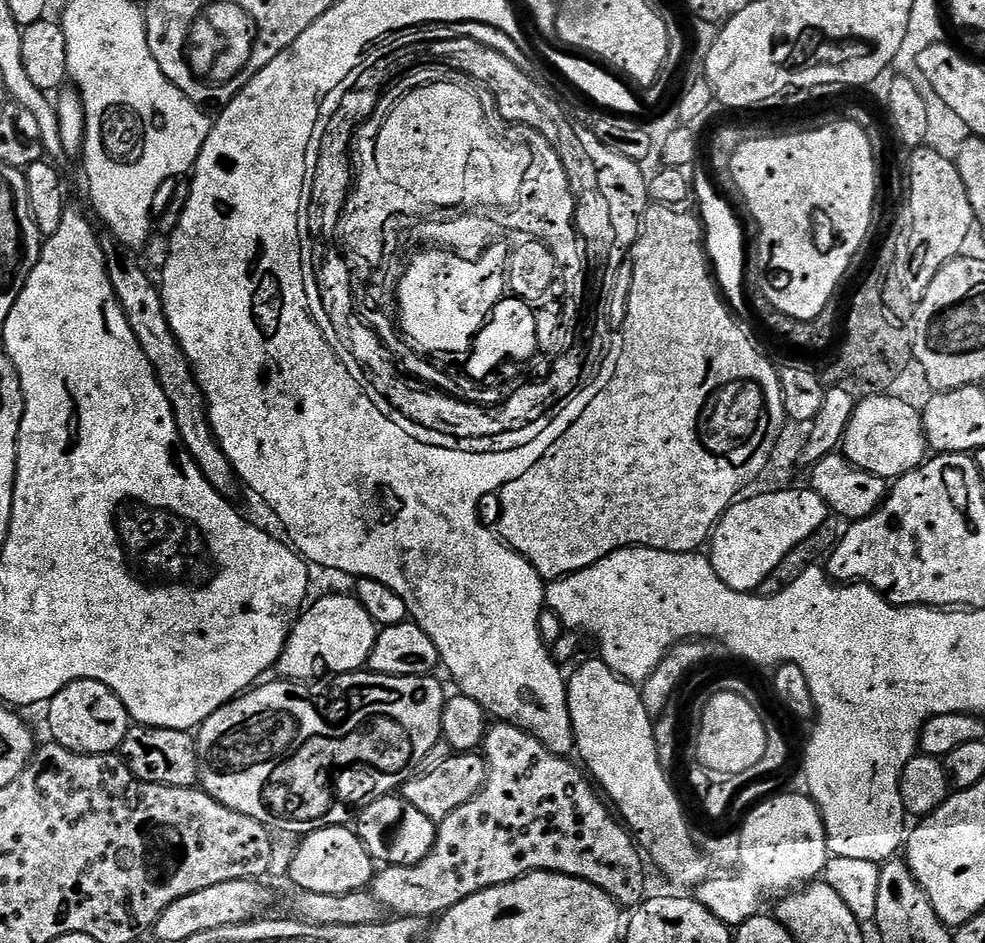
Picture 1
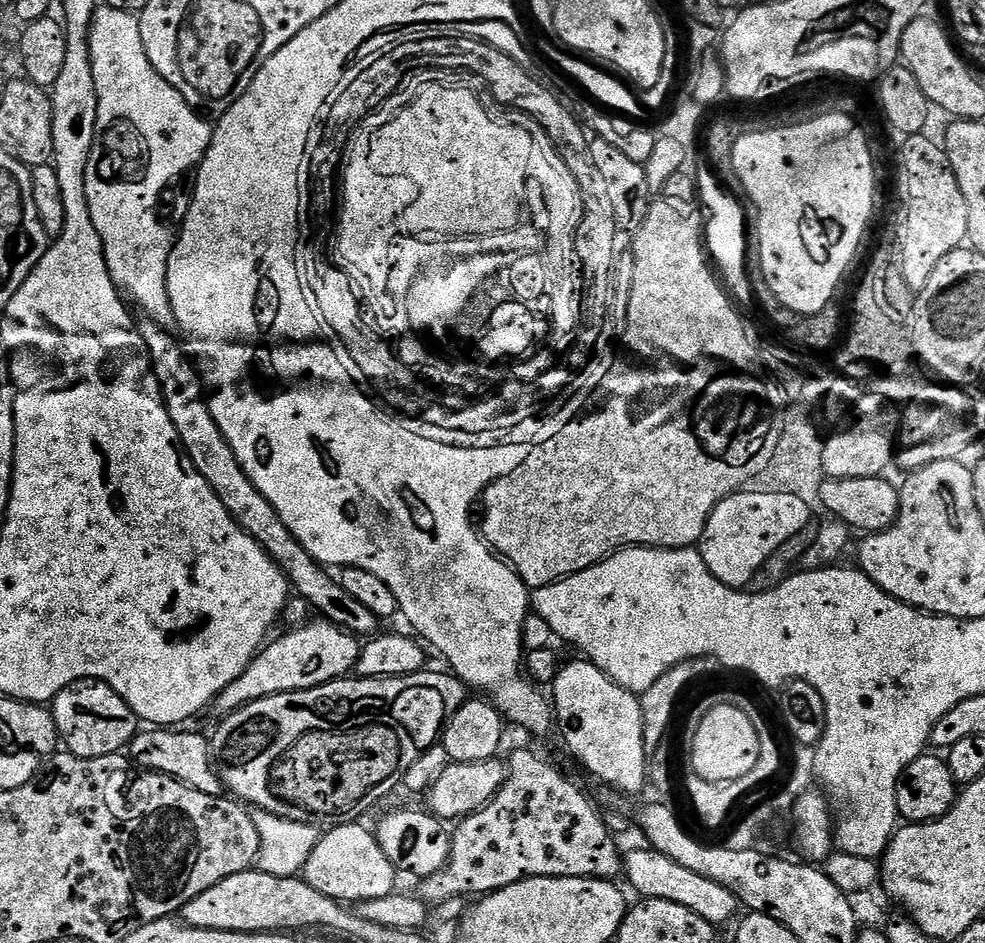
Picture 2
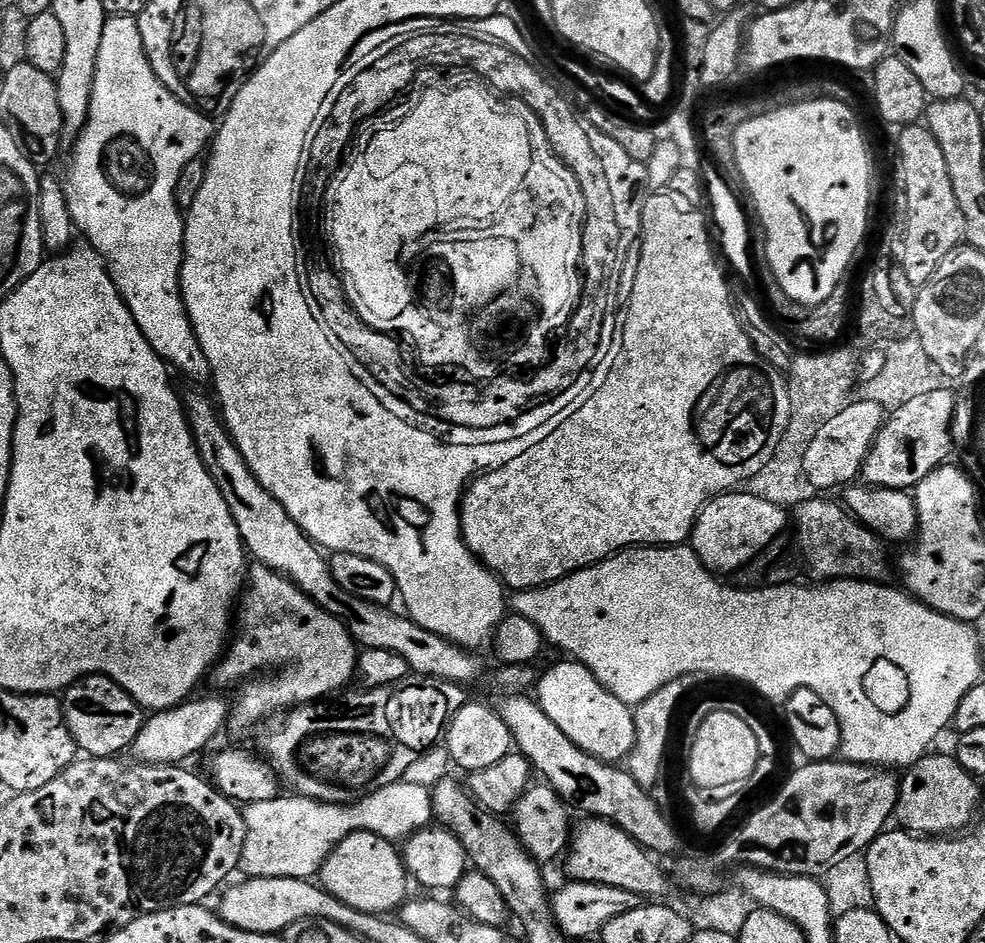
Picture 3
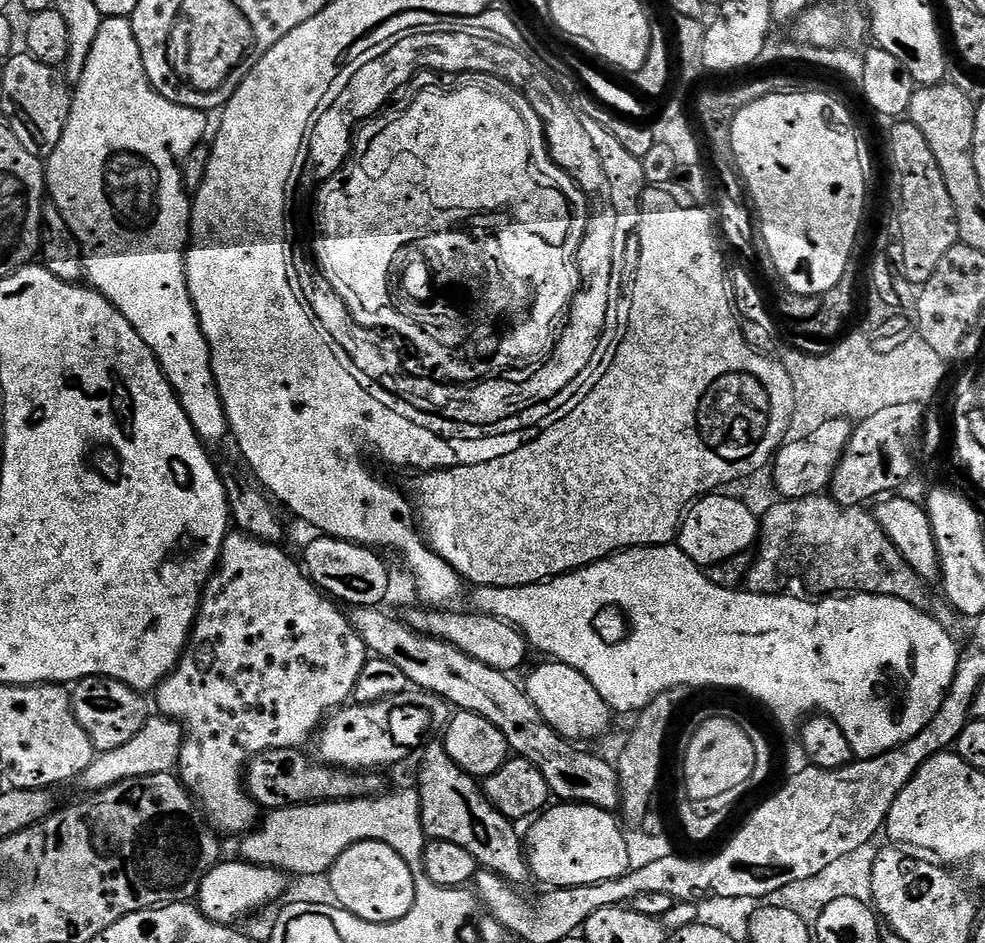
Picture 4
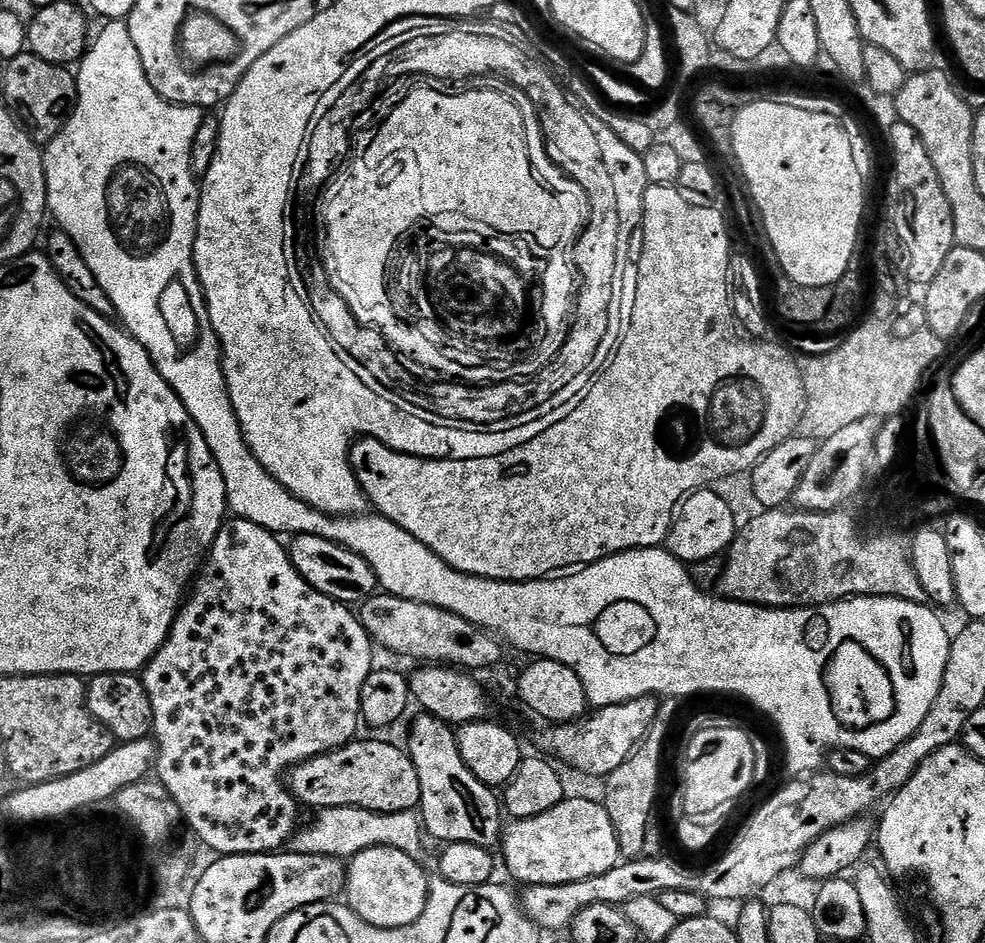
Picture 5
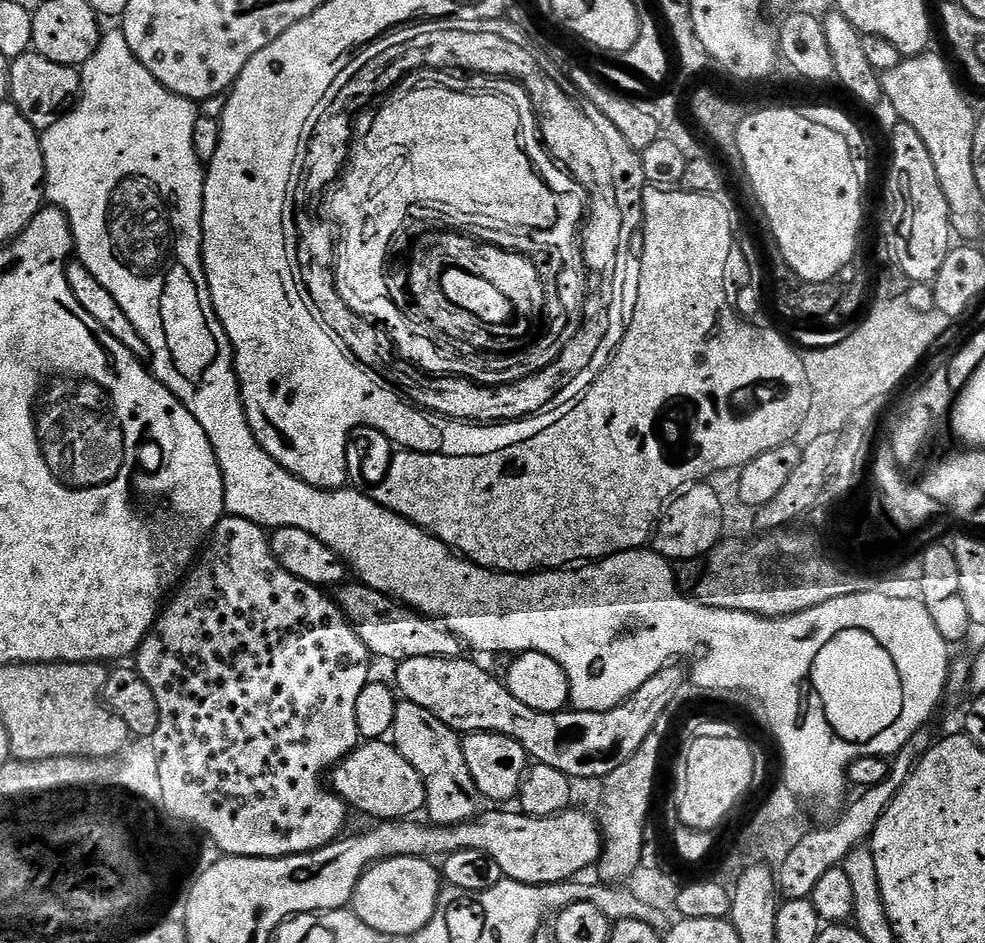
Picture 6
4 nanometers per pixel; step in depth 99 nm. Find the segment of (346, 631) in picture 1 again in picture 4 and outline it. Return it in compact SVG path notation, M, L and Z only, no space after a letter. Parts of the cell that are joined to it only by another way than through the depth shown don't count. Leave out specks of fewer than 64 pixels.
M159 714L153 715L126 742L126 746L118 746L118 750L102 752L93 760L90 767L84 771L82 783L88 787L89 793L101 792L103 788L114 786L118 782L126 782L130 778L146 777L150 774L166 774L179 765L180 751L184 745L184 729L174 720L169 720Z

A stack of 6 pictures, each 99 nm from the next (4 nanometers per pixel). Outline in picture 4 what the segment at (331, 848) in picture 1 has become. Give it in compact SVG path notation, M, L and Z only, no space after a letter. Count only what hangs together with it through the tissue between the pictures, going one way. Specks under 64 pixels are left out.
M362 841L350 846L326 873L332 887L331 899L350 914L375 924L394 923L405 918L415 905L414 877L406 862L391 849L378 841Z

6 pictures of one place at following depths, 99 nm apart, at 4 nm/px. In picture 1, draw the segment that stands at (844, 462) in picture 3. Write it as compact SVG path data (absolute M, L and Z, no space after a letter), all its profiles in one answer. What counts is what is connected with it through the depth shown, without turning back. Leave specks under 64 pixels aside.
M870 396L855 405L842 443L842 455L852 467L880 476L886 482L895 482L924 463L926 441L922 412L906 401L892 396Z

